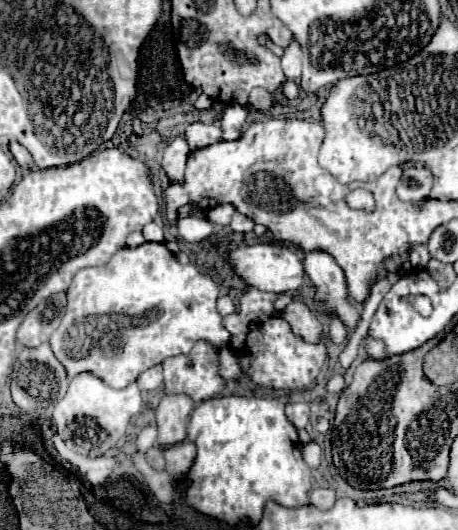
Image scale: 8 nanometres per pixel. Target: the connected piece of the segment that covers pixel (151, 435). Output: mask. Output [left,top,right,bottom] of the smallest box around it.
[137,426,157,452]

